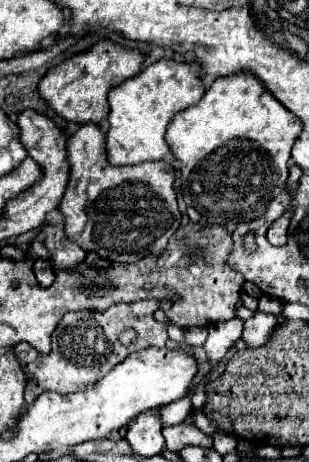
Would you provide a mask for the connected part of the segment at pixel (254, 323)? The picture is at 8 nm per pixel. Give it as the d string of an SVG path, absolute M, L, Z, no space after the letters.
M257 311L251 319L244 320L243 323L242 340L249 347L261 347L263 343L267 343L271 331L277 325L277 319L271 313Z

